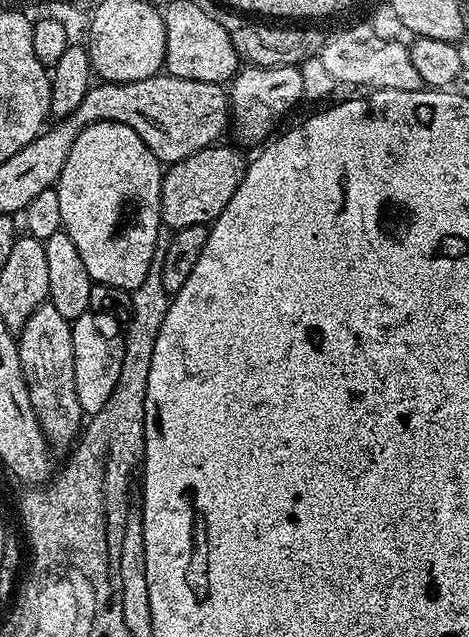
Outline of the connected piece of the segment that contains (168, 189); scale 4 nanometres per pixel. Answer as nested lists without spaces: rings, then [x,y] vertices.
[[[220,147],[203,148],[198,150],[198,154],[190,154],[190,158],[182,158],[182,162],[167,165],[160,195],[160,218],[164,226],[173,230],[199,224],[210,226],[218,218],[218,214],[226,210],[226,202],[234,198],[234,190],[238,190],[244,177],[246,156],[239,152],[241,151],[239,147],[236,147],[237,149]]]

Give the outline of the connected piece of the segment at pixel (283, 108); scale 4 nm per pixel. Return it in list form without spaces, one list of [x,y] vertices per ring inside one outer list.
[[[248,66],[237,71],[230,84],[231,135],[236,135],[241,140],[241,142],[239,141],[241,145],[263,145],[277,131],[276,123],[296,103],[301,102],[303,95],[302,74],[299,67],[257,68]]]

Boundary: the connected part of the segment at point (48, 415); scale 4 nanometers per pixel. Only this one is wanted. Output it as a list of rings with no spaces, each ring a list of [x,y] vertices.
[[[45,302],[26,318],[26,326],[18,329],[22,374],[34,406],[34,414],[49,445],[71,445],[82,431],[82,413],[74,390],[74,342],[72,326],[51,302]]]

